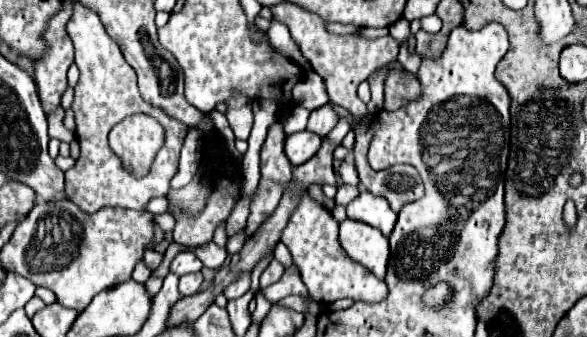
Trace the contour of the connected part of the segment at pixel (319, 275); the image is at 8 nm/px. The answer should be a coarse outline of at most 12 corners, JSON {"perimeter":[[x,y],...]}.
{"perimeter":[[302,191],[280,239],[310,297],[384,301],[338,221]]}

